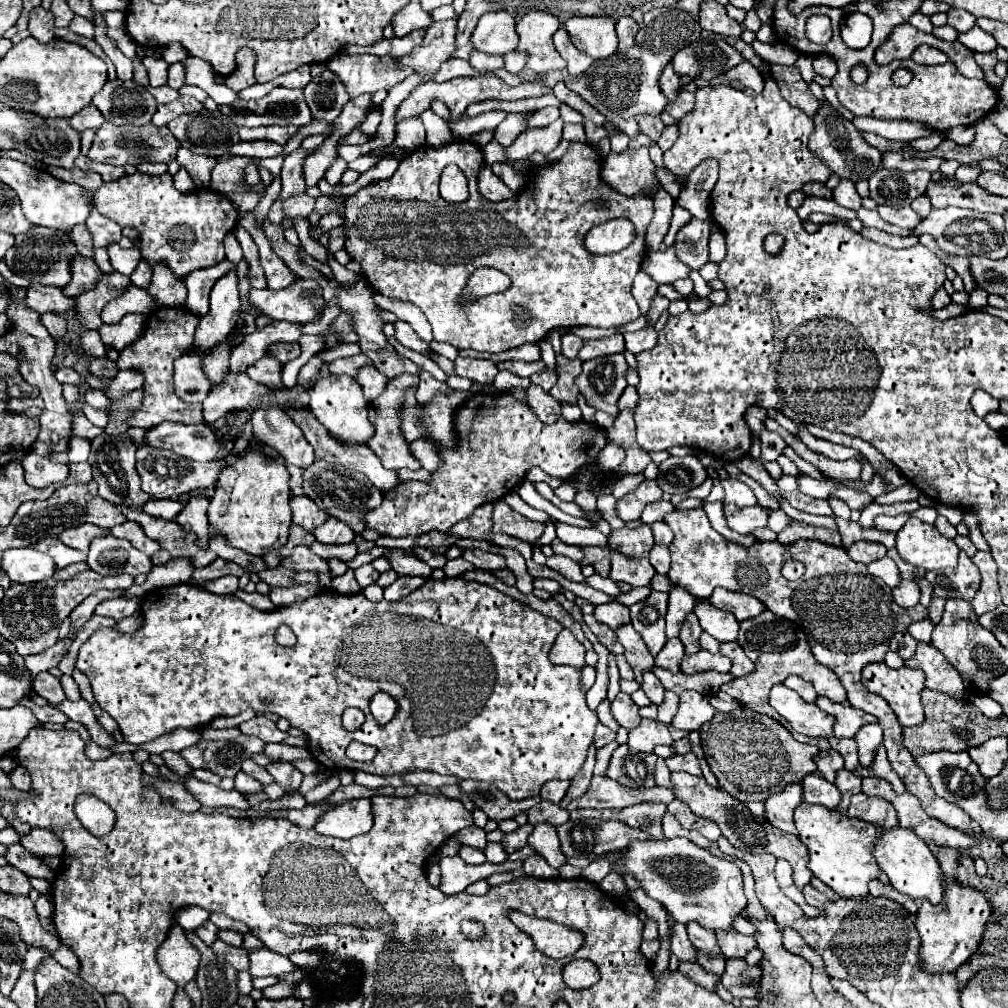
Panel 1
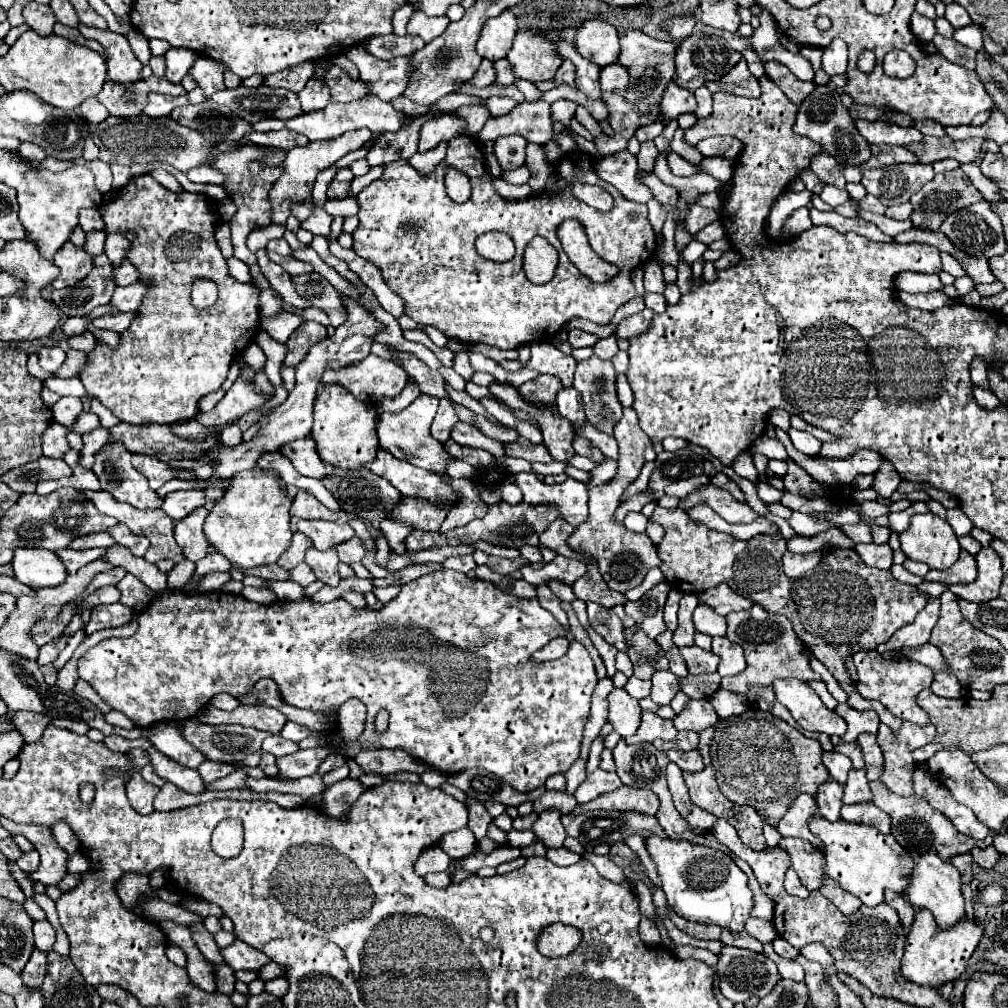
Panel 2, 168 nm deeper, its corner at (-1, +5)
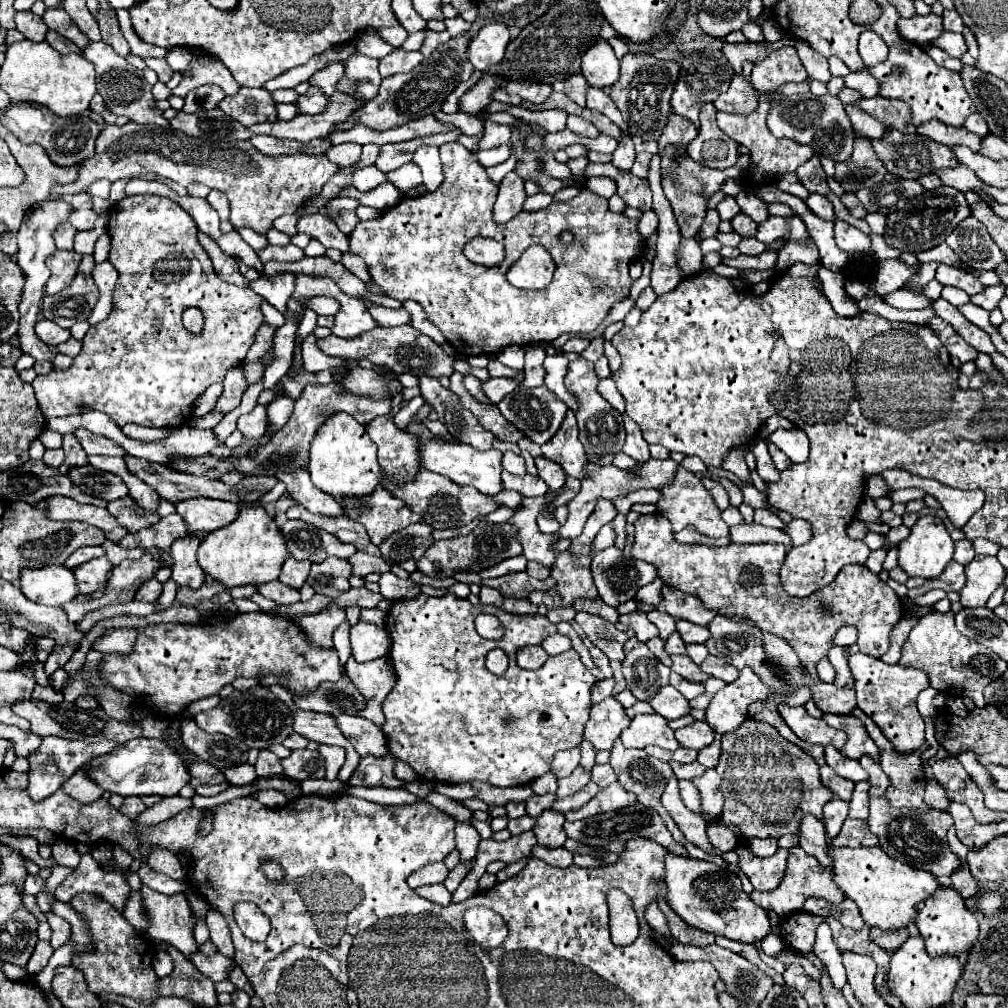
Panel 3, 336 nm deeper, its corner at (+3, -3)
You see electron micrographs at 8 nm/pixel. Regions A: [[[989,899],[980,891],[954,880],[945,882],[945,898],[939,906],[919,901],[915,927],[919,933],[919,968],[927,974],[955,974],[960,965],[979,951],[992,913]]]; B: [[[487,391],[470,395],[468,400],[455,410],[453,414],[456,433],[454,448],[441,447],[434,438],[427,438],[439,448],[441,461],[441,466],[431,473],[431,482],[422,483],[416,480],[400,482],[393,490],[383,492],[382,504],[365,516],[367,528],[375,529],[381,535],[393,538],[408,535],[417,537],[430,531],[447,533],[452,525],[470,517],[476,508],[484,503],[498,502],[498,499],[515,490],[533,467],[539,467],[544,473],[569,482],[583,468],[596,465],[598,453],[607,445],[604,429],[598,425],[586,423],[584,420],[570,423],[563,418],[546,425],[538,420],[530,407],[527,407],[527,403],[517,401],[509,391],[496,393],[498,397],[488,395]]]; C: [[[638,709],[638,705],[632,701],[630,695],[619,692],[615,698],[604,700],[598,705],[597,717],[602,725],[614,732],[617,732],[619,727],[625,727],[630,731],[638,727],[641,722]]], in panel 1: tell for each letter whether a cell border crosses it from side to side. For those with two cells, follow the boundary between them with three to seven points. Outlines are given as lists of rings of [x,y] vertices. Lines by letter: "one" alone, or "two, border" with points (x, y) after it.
A: one
B: one
C: two, border (610, 699), (609, 711), (619, 726)

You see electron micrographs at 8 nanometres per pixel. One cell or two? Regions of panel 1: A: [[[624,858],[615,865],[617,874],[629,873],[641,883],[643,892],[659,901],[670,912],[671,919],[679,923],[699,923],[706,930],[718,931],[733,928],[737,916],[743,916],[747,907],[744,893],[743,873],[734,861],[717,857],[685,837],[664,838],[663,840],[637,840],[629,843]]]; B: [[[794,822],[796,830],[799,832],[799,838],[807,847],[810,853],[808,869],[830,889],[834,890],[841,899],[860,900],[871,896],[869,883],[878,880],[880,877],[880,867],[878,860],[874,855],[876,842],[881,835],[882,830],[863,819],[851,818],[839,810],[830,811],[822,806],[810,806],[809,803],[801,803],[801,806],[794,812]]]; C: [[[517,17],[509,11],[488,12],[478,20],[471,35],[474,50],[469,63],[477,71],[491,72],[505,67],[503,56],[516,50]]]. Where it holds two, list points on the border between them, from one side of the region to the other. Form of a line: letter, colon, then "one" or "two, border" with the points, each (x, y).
A: one
B: one
C: two, border (474, 50), (482, 50), (489, 54), (500, 54), (502, 56)

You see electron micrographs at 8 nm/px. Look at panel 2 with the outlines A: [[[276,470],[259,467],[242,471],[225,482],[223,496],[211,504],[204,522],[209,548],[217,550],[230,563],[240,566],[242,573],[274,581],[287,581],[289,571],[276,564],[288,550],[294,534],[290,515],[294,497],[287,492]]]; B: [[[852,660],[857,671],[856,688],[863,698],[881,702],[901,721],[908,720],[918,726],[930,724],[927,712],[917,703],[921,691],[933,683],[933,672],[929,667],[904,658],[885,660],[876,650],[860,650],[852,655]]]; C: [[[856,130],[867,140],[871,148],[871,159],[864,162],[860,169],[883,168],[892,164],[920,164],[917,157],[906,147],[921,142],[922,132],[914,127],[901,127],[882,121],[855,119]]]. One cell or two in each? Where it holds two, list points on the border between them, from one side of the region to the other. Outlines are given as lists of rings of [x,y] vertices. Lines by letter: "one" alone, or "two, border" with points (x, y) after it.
A: two, border (275, 563), (260, 564), (257, 567), (243, 568), (241, 570)
B: one
C: two, border (870, 145), (903, 145), (905, 147)

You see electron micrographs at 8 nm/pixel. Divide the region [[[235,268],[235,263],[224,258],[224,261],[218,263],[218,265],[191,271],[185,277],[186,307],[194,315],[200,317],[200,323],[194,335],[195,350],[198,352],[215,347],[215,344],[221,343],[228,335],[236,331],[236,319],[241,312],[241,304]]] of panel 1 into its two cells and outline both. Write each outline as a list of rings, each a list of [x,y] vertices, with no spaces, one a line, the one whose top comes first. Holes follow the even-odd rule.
[[[224,258],[224,261],[213,267],[191,271],[184,280],[187,289],[187,309],[200,318],[206,315],[209,310],[209,295],[212,287],[226,275],[226,272],[235,270],[235,268],[235,263]]]
[[[235,270],[226,272],[212,287],[209,295],[209,310],[200,318],[195,331],[195,350],[209,350],[236,331],[241,304],[238,278]]]

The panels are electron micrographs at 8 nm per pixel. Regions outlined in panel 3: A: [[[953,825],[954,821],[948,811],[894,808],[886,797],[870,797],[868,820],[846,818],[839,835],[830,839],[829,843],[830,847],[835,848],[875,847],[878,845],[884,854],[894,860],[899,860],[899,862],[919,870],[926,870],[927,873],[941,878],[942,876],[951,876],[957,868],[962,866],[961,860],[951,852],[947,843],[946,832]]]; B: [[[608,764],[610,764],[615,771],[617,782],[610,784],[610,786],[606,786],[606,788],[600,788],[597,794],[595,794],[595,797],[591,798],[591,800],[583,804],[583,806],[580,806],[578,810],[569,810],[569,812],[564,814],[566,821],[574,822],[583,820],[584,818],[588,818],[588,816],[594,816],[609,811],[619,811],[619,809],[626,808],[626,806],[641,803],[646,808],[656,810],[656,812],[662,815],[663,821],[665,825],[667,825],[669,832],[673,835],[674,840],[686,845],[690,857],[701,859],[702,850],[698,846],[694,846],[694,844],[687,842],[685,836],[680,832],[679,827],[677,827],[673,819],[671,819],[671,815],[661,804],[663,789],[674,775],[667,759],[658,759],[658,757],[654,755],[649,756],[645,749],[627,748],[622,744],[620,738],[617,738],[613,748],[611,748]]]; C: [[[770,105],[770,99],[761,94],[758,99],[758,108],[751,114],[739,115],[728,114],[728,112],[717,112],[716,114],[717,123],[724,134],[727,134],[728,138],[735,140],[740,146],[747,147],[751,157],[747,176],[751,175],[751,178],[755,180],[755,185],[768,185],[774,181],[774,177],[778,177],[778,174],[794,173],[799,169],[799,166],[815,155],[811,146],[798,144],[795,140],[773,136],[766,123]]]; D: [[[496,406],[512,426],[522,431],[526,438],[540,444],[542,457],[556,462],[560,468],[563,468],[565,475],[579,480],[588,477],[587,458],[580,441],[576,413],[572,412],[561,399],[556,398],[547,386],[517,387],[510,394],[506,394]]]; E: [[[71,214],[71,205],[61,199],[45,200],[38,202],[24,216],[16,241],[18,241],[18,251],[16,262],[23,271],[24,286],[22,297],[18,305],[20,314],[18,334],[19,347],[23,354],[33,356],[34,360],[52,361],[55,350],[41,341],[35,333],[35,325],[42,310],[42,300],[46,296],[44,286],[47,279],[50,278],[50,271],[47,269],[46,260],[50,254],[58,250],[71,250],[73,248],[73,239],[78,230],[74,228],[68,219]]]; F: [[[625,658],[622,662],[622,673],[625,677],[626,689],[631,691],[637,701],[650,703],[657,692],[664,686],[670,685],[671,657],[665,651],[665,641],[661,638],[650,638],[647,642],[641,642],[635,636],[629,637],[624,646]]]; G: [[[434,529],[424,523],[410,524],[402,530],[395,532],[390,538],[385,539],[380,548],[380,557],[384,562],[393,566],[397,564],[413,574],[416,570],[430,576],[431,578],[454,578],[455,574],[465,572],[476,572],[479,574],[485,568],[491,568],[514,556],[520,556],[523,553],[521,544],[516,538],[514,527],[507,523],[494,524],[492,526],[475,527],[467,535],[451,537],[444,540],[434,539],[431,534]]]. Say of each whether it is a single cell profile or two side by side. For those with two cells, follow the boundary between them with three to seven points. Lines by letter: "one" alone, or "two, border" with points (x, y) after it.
A: two, border (866, 821), (868, 829), (878, 840), (878, 844)
B: two, border (617, 780), (634, 795), (638, 802)
C: one
D: two, border (569, 408), (550, 440), (541, 445)
E: two, border (67, 221), (65, 220), (59, 224), (51, 234), (54, 245), (58, 248)
F: two, border (644, 643), (656, 657), (668, 666)
G: two, border (435, 540), (416, 562), (418, 569)

